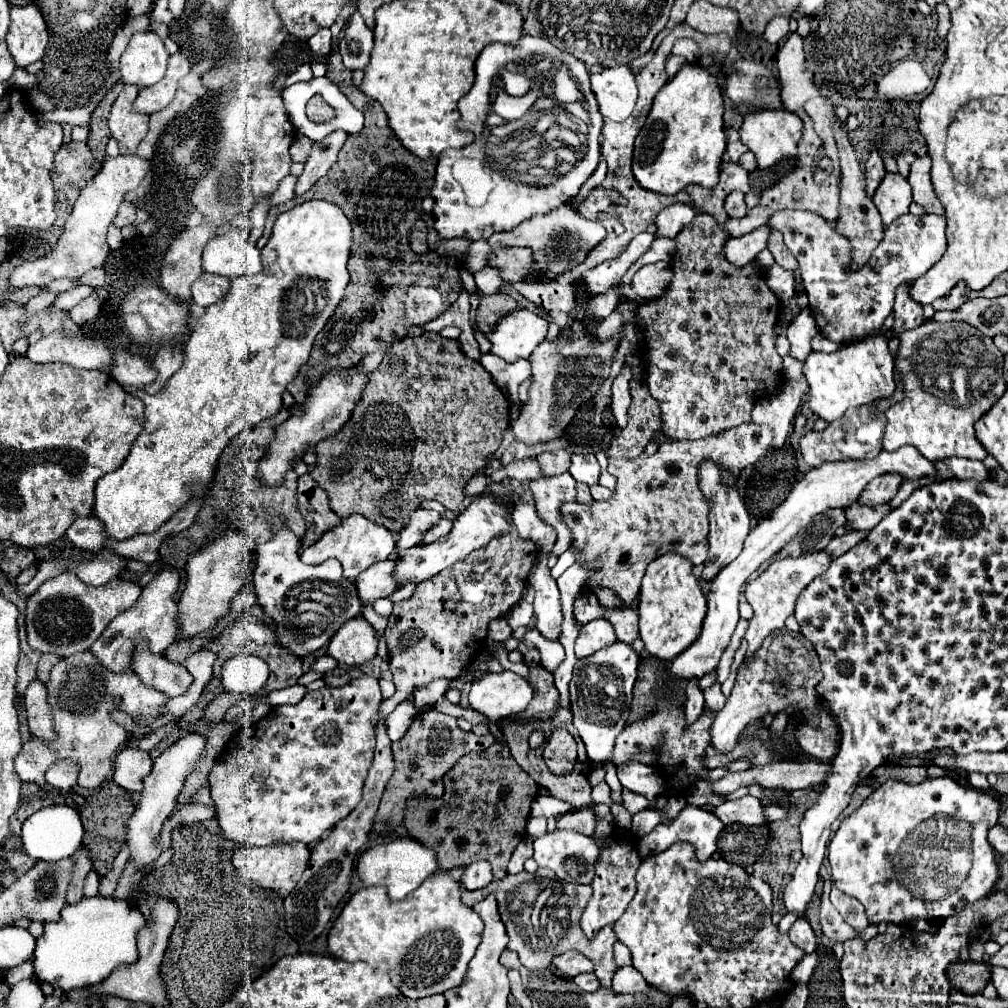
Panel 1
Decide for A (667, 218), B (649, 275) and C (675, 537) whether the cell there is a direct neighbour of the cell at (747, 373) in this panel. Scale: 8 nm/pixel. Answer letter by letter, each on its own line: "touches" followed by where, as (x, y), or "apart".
A: touches (685, 225)
B: touches (667, 285)
C: touches (710, 434)

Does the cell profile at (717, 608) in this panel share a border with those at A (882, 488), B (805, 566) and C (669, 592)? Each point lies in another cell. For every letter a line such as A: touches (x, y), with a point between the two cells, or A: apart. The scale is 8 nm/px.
A: touches (876, 478)
B: touches (743, 589)
C: touches (699, 631)

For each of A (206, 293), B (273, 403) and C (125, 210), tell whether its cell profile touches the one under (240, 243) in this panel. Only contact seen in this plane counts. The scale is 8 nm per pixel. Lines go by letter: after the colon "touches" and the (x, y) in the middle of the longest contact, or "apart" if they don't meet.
A: touches (217, 274)
B: touches (254, 274)
C: apart

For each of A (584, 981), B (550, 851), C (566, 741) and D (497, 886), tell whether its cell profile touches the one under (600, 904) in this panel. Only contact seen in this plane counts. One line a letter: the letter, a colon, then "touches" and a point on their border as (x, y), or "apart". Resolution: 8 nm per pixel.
A: apart
B: touches (595, 859)
C: apart
D: touches (581, 915)

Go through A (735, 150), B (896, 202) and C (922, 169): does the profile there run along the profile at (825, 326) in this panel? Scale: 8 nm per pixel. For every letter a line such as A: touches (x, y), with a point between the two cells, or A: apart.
A: apart
B: touches (896, 218)
C: touches (934, 213)

